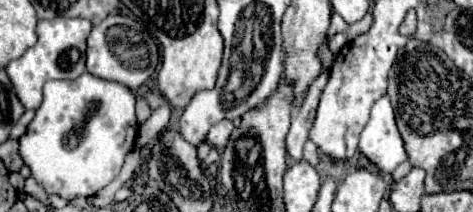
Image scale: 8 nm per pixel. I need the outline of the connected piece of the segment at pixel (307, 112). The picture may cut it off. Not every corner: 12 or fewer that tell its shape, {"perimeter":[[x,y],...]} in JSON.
{"perimeter":[[327,74],[311,84],[305,102],[291,118],[287,154],[303,158],[303,146],[317,112]]}

